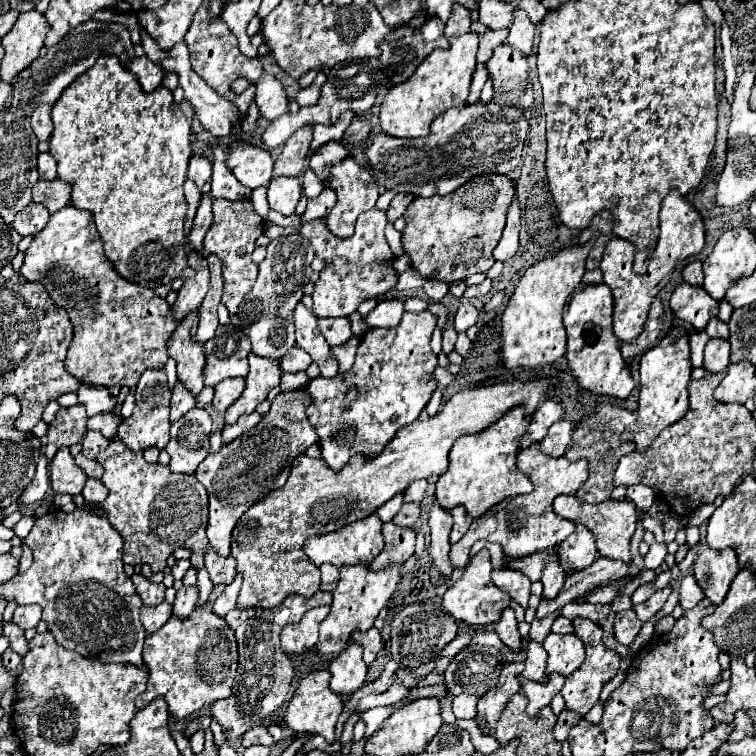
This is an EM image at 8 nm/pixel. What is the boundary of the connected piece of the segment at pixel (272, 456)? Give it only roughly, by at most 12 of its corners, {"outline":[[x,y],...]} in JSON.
{"outline":[[308,390],[280,392],[252,430],[196,470],[208,540],[230,554],[238,518],[282,488],[318,442]]}

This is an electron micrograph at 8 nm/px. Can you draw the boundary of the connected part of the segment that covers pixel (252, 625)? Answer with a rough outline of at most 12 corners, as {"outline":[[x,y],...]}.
{"outline":[[294,594],[236,630],[240,662],[212,718],[240,740],[286,702],[294,666],[280,632],[330,602]]}

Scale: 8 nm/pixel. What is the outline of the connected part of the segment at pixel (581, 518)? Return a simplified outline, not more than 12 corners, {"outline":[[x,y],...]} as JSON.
{"outline":[[558,496],[558,516],[592,530],[600,556],[628,562],[638,510],[630,500],[580,504]]}

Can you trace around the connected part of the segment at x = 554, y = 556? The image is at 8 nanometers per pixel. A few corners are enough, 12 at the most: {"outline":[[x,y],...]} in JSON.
{"outline":[[558,546],[526,558],[506,558],[504,568],[540,580],[548,560],[560,562]]}

